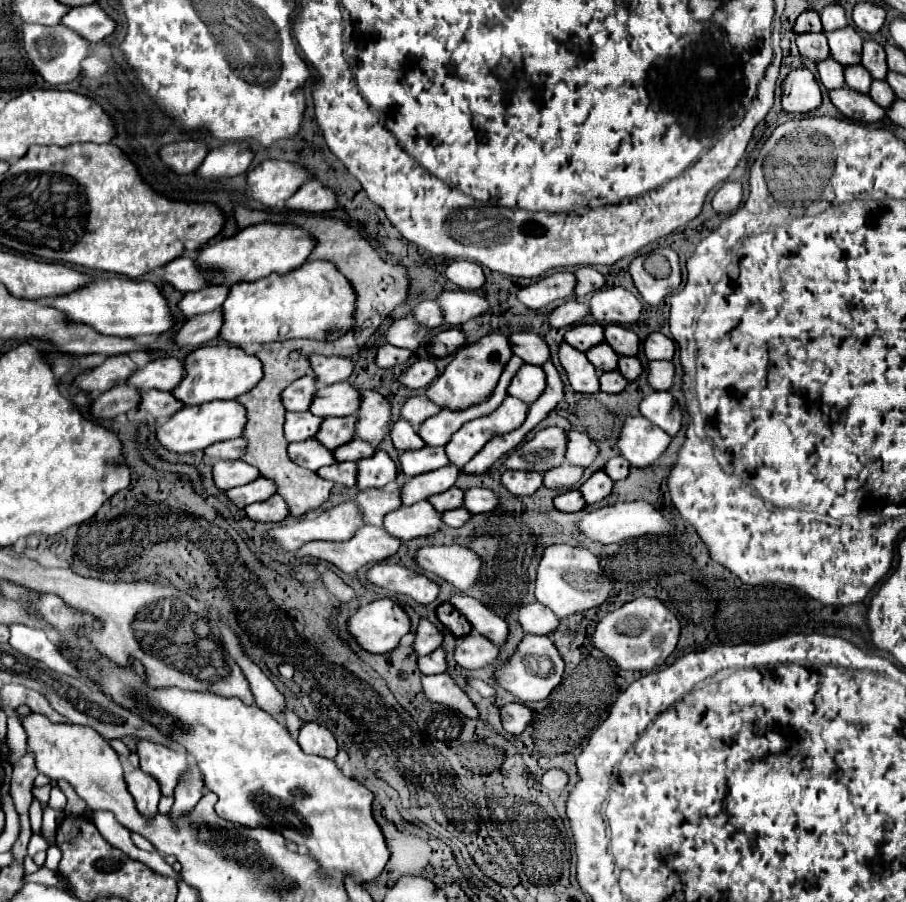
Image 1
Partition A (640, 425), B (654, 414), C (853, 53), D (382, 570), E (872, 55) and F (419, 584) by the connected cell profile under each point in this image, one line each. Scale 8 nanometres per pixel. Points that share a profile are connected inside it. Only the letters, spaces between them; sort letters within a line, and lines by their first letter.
A
B
C
D F
E

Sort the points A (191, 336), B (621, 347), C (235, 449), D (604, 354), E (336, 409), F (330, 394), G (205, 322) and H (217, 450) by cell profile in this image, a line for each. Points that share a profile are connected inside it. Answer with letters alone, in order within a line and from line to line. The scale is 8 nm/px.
A G
B
C H
D
E F

